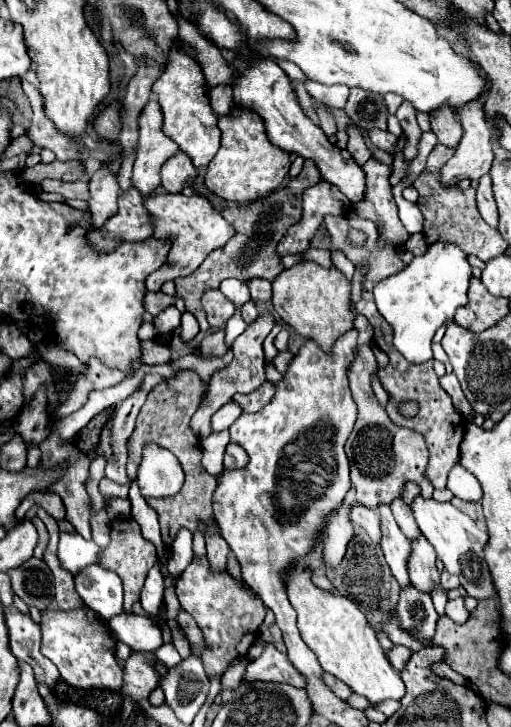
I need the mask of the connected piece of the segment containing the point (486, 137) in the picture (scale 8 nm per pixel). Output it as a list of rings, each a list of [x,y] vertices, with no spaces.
[[[480,98],[470,100],[468,104],[456,108],[454,114],[456,114],[458,122],[464,128],[464,136],[462,136],[462,140],[460,140],[454,156],[442,168],[442,182],[444,184],[450,184],[450,186],[458,184],[464,178],[468,178],[468,180],[482,178],[484,174],[488,174],[490,164],[492,164],[492,158],[494,158],[492,146],[490,146],[490,130],[488,130],[486,122],[484,122],[484,106],[482,106],[482,100]]]

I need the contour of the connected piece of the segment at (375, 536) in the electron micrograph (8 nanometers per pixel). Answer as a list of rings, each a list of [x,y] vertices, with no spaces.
[[[354,502],[352,508],[350,508],[350,520],[354,524],[362,526],[374,542],[380,542],[380,520],[378,520],[378,512],[376,510],[366,508],[360,502]]]

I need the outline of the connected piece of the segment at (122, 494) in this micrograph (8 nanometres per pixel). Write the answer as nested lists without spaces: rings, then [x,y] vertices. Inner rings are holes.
[[[108,478],[100,480],[100,494],[104,496],[104,500],[110,498],[128,498],[128,486],[120,486]]]

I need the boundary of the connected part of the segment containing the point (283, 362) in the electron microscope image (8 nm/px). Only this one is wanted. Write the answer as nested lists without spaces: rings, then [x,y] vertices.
[[[290,350],[278,352],[278,356],[276,356],[276,360],[274,360],[274,366],[276,366],[276,370],[278,370],[280,374],[286,374],[286,372],[288,372],[288,364],[292,362],[292,358],[294,358],[294,354],[292,354]]]

